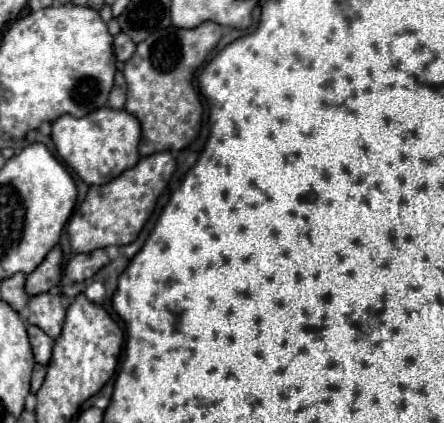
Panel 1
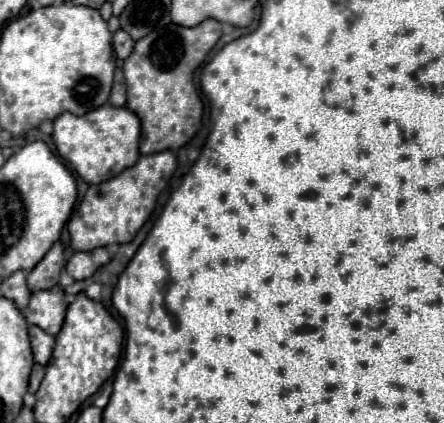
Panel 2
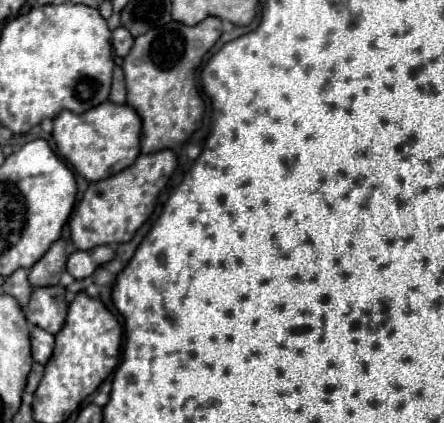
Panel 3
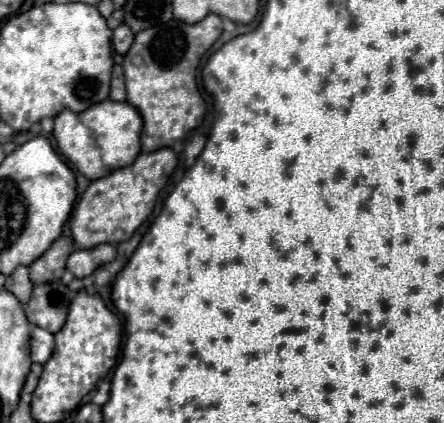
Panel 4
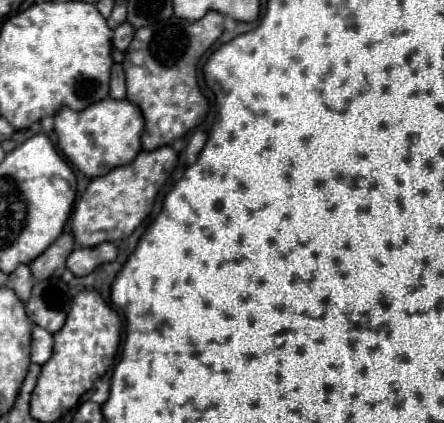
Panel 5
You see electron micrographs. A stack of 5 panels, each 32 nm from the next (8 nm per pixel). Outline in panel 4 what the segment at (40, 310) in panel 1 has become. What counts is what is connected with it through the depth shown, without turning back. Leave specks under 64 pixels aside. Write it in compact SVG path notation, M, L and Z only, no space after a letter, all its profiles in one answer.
M52 282L34 286L32 298L24 306L24 312L32 324L56 334L64 326L68 306L68 288L62 282Z

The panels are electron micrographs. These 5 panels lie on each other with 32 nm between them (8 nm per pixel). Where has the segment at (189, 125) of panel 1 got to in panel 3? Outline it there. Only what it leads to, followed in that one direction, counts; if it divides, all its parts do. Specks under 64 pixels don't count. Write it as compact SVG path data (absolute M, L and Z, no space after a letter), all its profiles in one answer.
M214 16L202 20L196 26L184 26L170 22L162 28L150 30L136 38L132 52L124 58L122 70L128 90L128 106L142 118L142 154L160 150L174 150L176 146L190 140L200 128L204 114L204 100L200 98L192 72L200 66L206 52L216 44L222 34L222 22Z

